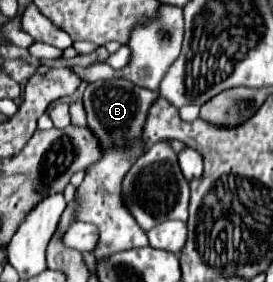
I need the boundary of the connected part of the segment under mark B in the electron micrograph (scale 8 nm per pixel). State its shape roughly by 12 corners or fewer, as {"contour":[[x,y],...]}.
{"contour":[[125,80],[85,88],[103,158],[77,188],[77,220],[99,228],[95,260],[147,246],[121,180],[145,152],[157,92]]}

